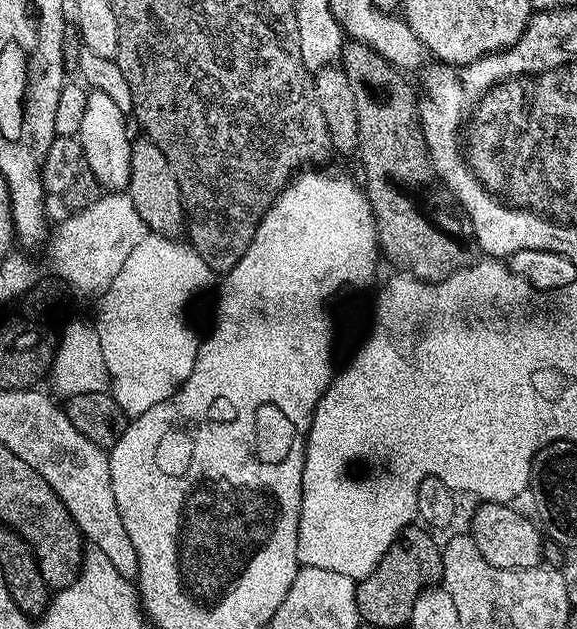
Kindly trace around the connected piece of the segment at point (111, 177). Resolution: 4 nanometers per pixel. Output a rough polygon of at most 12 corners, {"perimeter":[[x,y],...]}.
{"perimeter":[[90,89],[76,137],[105,192],[129,185],[126,111]]}

